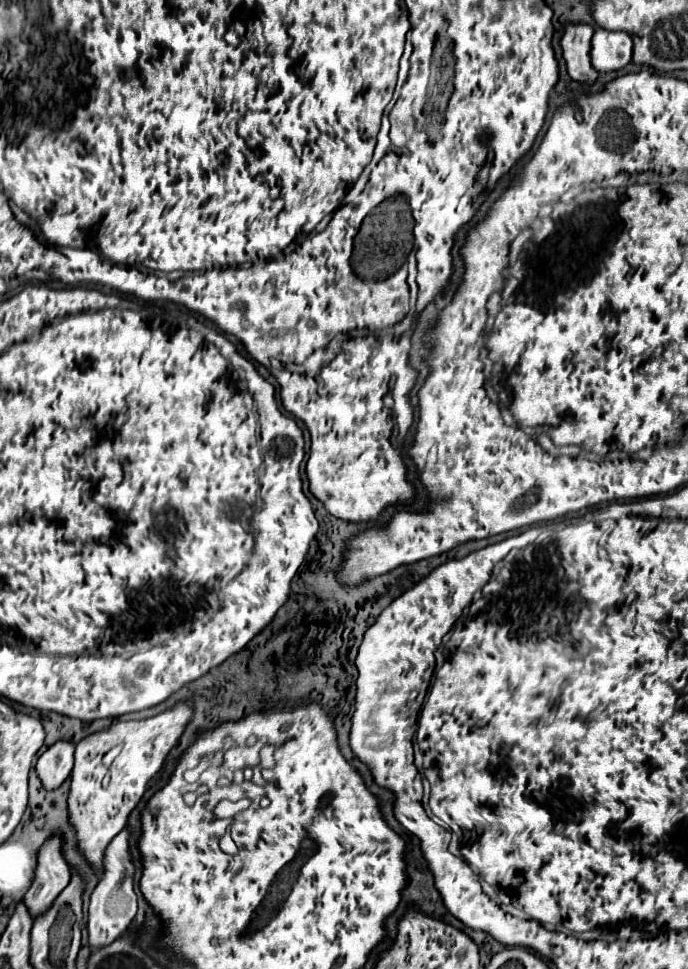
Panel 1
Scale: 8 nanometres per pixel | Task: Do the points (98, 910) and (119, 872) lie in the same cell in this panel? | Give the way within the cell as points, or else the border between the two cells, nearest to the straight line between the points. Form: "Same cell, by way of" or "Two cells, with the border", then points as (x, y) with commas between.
Same cell, by way of (105, 892)

